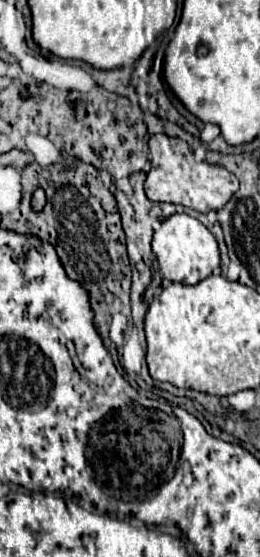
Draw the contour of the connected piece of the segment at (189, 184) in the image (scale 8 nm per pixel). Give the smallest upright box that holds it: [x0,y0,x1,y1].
[145,135,239,213]

